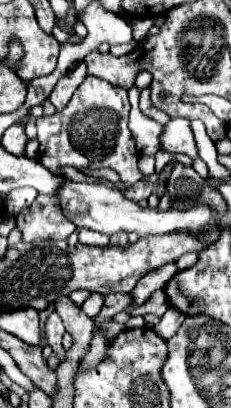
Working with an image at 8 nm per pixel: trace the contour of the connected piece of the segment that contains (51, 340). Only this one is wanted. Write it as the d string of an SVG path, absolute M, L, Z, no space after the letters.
M51 312L45 322L45 328L43 328L43 338L45 338L45 344L53 348L53 354L59 356L61 362L65 360L65 348L61 344L63 334L65 334L65 328L63 328L61 318L57 316L57 312Z

